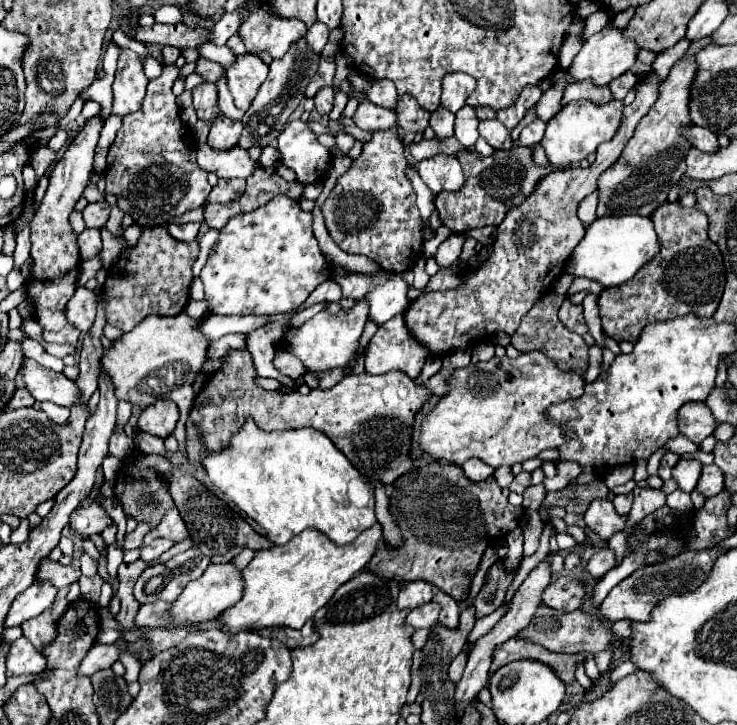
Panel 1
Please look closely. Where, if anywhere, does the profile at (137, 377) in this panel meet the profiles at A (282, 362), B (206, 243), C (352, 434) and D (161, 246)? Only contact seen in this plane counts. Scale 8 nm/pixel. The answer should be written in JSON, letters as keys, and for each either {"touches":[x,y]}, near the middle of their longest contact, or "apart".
{"A":"apart","B":"apart","C":{"touches":[190,408]},"D":{"touches":[154,314]}}

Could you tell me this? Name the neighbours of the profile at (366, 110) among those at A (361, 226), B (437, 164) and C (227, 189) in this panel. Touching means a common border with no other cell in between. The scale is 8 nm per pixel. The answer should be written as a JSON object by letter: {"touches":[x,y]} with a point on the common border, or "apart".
{"A":{"touches":[385,130]},"B":"apart","C":"apart"}

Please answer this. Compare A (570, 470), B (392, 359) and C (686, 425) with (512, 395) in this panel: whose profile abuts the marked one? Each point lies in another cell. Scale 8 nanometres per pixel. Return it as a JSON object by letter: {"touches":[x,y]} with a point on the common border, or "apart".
{"A":"apart","B":"apart","C":"apart"}

